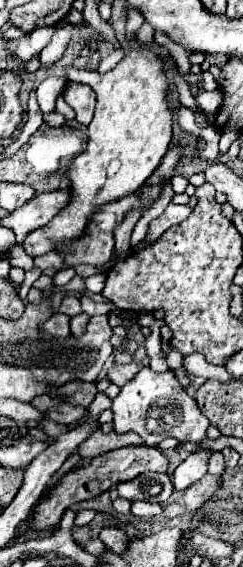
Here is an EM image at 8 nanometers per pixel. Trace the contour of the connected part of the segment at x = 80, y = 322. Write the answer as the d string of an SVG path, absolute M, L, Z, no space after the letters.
M82 313L78 317L72 317L70 319L70 329L72 329L72 335L84 335L86 333L86 325L88 325L88 315Z

